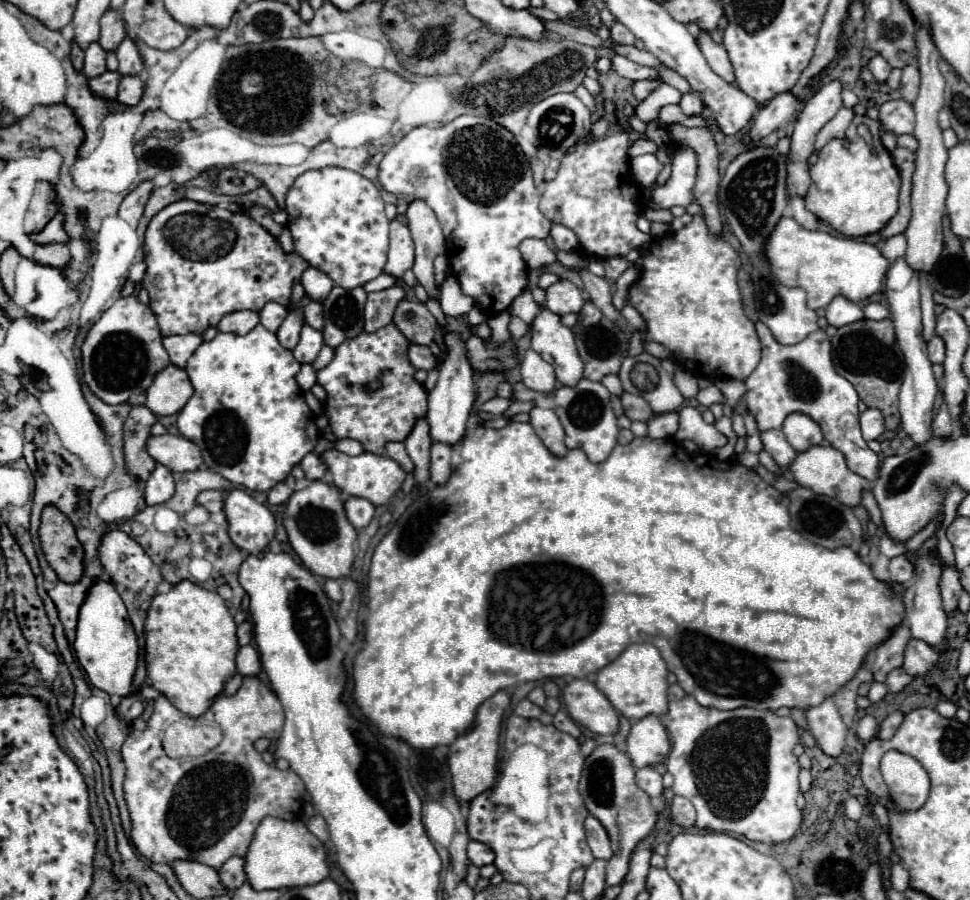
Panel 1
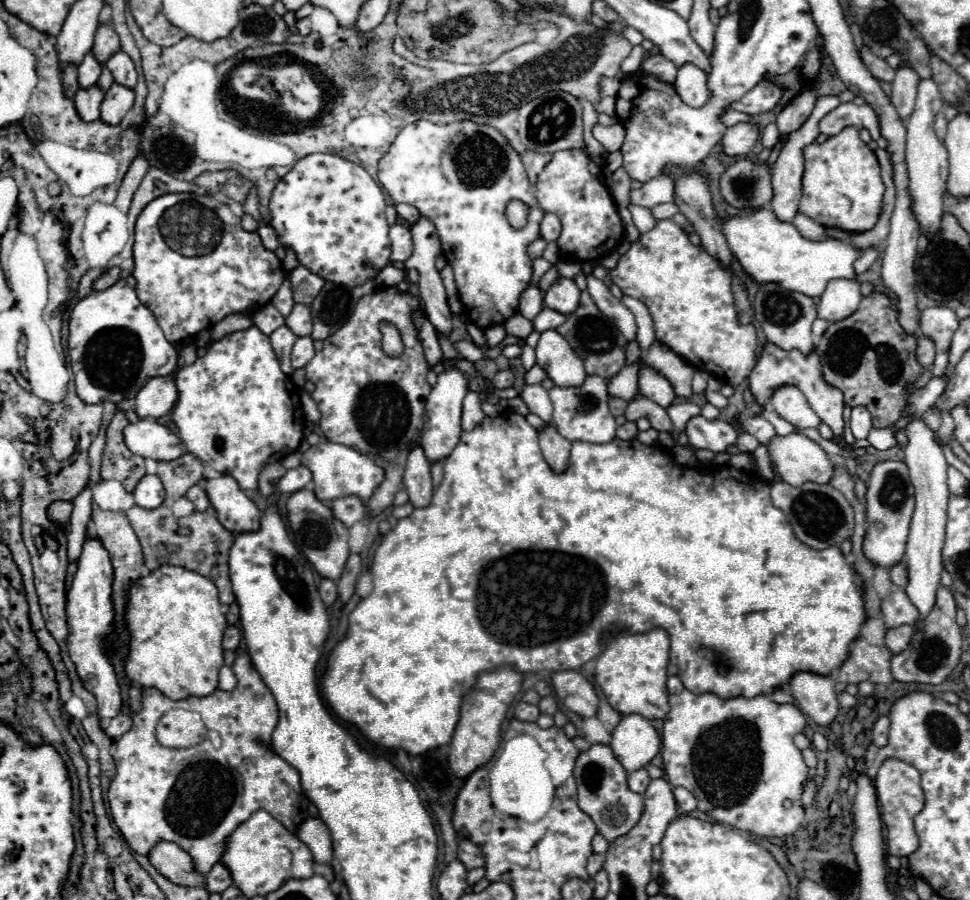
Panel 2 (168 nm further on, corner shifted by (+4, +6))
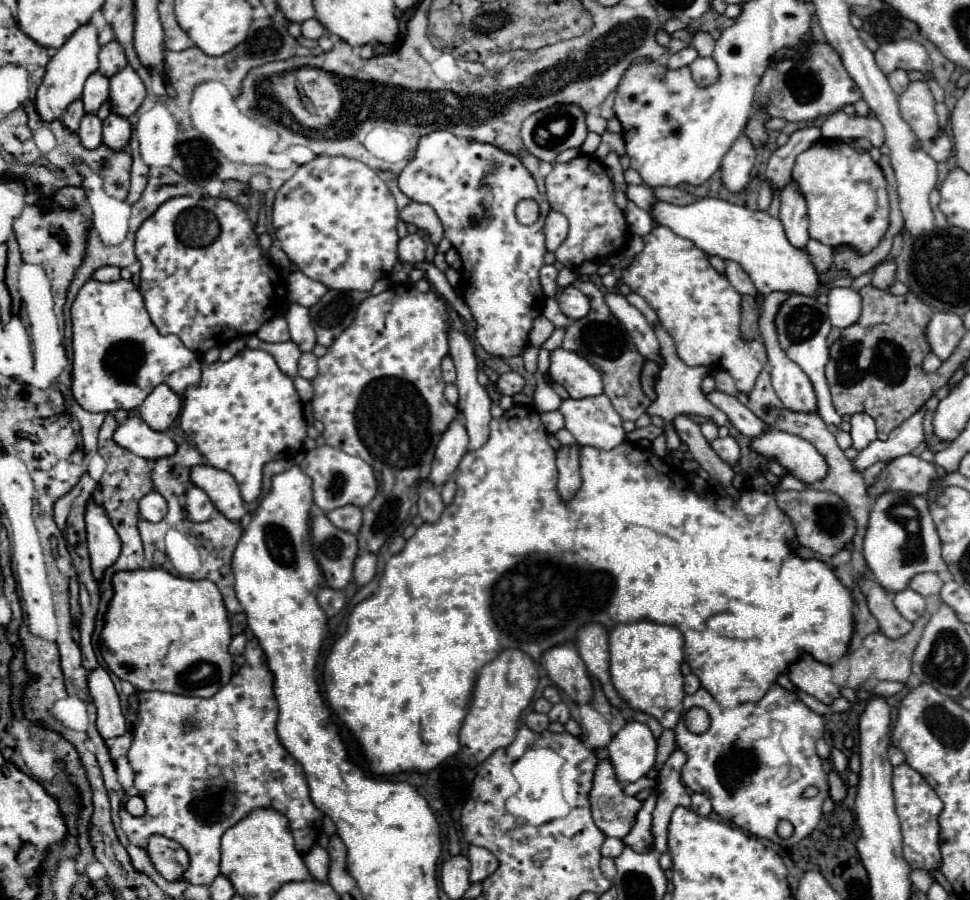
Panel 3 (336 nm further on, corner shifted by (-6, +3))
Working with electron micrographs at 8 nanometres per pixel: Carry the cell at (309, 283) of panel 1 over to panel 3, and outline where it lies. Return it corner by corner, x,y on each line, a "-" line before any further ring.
296,270
288,276
286,290
288,290
288,300
290,302
296,302
296,304
306,306
306,308
314,306
328,292
328,288
322,282
316,282
312,278
308,278
300,270

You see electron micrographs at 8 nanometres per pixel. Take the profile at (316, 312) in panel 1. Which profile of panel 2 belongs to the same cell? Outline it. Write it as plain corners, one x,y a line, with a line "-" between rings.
294,305
290,315
286,317
286,327
296,335
304,337
312,333
312,319
310,319
310,307
306,305

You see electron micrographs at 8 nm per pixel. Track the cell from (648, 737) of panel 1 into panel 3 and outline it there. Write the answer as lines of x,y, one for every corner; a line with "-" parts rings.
638,720
628,722
608,744
608,756
622,784
636,782
656,764
658,744
652,730

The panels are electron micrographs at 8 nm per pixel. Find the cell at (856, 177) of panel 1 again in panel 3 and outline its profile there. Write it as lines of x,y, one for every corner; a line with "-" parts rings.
816,142
808,150
804,150
794,164
792,172
798,190
804,194
808,204
808,218
810,218
810,236
826,242
828,246
854,246
858,252
870,252
884,232
888,230
888,194
886,194
886,178
880,166
872,160
868,152
858,152
848,144
838,142

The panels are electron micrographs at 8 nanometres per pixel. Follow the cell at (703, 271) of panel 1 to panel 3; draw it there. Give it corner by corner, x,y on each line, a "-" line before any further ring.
654,226
650,234
644,236
644,250
632,260
628,268
622,272
622,282
630,286
632,292
640,294
658,314
660,324
674,338
680,360
688,366
708,366
730,372
740,392
750,392
754,388
756,376
766,366
766,348
760,340
742,340
740,338
740,300
742,296
732,288
728,278
716,272
708,256
694,246
694,242
676,236
666,226

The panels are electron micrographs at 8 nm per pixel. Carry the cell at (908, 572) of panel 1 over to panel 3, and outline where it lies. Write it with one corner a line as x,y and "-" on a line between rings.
922,572
922,574
916,574
910,584
908,584
914,592
922,594
922,596
932,596
932,594
938,594
940,588
942,588
942,580
938,578
938,574
934,572

